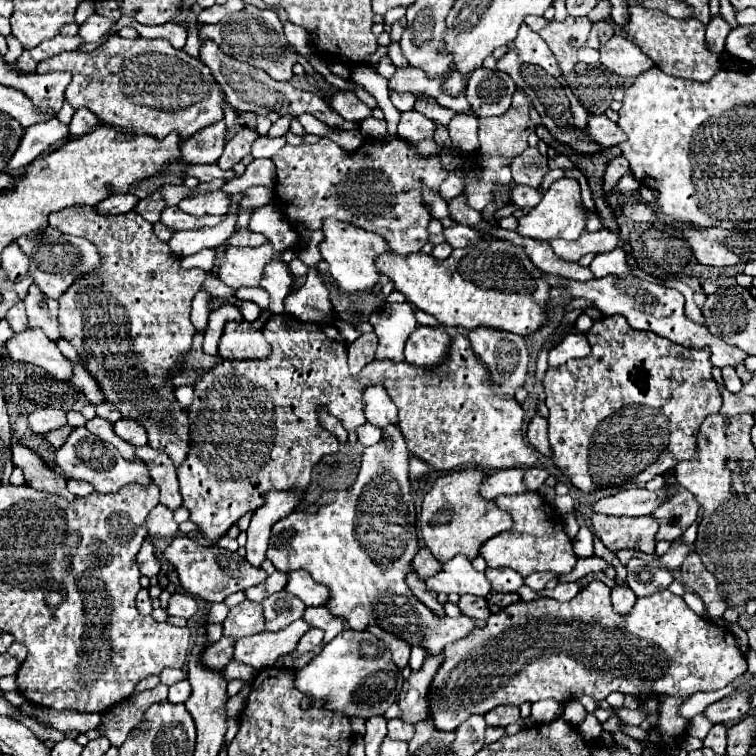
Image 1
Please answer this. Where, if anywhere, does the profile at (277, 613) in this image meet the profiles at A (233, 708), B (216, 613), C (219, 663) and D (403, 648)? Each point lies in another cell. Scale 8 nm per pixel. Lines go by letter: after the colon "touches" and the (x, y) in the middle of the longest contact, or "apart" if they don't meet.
A: apart
B: apart
C: apart
D: apart

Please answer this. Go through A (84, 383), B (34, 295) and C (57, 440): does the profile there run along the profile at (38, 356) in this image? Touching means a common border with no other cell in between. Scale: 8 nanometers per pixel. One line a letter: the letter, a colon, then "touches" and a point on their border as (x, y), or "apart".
A: touches (73, 372)
B: touches (42, 332)
C: apart

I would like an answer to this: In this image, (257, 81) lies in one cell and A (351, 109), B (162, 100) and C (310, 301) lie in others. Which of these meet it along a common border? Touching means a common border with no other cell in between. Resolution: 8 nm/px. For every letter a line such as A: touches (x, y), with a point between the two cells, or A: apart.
A: touches (339, 114)
B: touches (213, 78)
C: apart

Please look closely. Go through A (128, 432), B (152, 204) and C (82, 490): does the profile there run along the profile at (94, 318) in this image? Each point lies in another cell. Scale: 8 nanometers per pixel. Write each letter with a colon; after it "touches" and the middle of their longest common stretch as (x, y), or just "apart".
A: touches (140, 424)
B: touches (143, 217)
C: apart

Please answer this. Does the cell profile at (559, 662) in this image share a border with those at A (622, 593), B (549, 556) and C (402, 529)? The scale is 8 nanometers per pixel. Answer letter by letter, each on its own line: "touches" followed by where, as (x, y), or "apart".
A: touches (615, 608)
B: apart
C: touches (460, 639)

